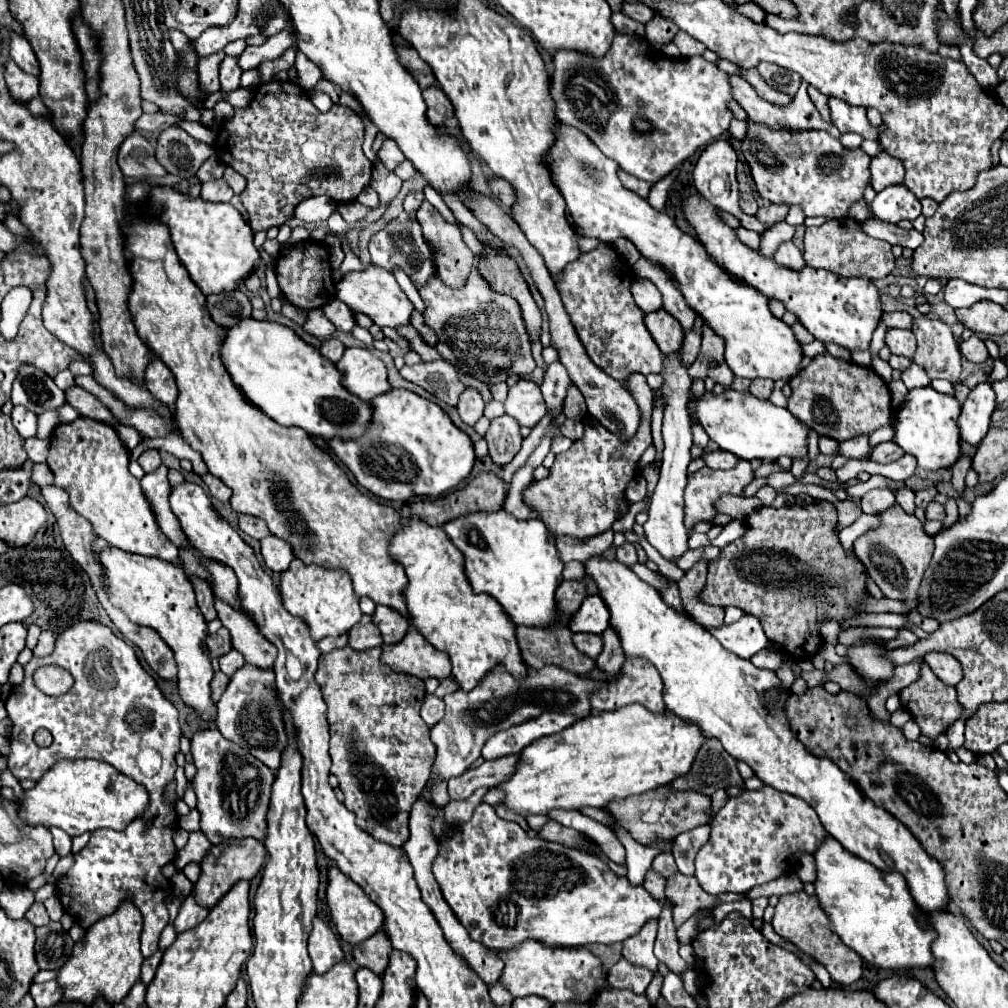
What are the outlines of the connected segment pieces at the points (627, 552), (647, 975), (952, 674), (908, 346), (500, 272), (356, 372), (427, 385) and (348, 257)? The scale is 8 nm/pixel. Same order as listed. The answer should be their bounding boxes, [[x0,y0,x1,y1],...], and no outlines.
[[617,543,639,567],[607,959,653,995],[923,651,961,685],[885,329,915,357],[479,249,541,339],[337,347,391,401],[399,359,465,405],[332,236,365,282]]

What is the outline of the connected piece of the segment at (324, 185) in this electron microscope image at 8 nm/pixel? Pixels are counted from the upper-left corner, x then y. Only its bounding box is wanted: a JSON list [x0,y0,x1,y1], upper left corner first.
[215,81,373,231]

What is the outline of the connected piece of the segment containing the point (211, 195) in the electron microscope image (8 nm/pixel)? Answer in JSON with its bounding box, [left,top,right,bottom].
[201,179,233,203]

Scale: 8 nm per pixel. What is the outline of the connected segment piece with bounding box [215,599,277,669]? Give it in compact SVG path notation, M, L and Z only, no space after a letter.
M215 599L215 609L223 627L229 629L233 649L243 653L247 663L261 669L271 669L277 657L277 649L259 633L253 621L249 621L243 613L231 609L231 605L219 599Z

